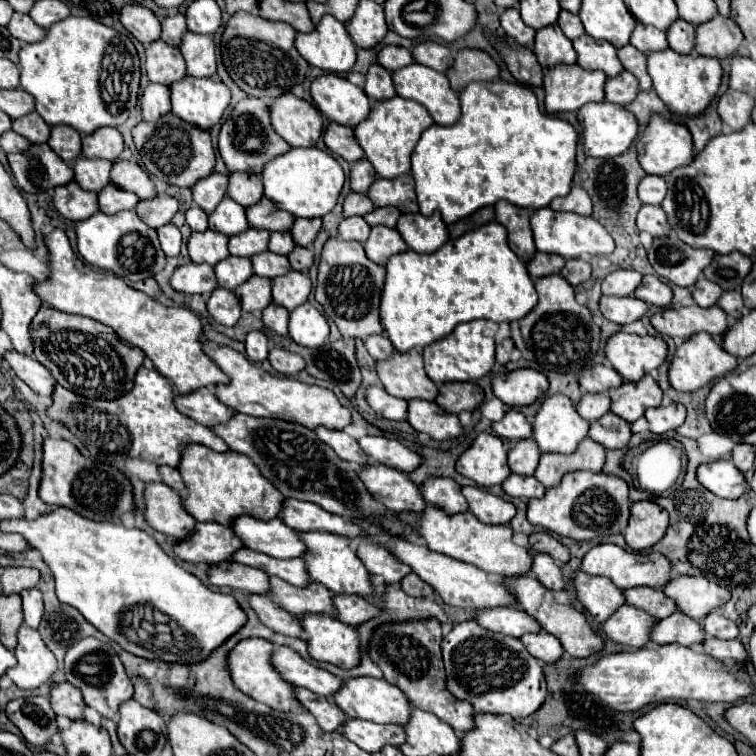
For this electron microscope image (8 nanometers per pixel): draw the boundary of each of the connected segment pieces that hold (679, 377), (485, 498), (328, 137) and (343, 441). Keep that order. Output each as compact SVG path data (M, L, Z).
M696 333L692 335L690 339L682 341L678 347L676 347L676 353L670 361L670 369L668 369L668 381L674 389L678 391L684 391L684 393L692 393L704 385L708 385L710 381L714 379L720 379L724 377L726 373L734 371L736 367L736 357L728 355L714 339L712 335L708 333Z
M464 487L464 497L470 503L470 513L474 513L482 523L490 525L508 525L516 515L516 509L510 501L496 497L478 487Z
M330 123L326 127L326 131L324 131L324 143L326 143L326 147L332 153L340 155L348 163L356 163L356 161L360 161L364 157L362 147L354 139L352 127L338 125L338 123Z
M318 427L316 429L316 435L326 445L330 445L340 459L350 461L350 463L356 463L358 467L364 467L364 465L370 463L370 457L364 455L364 451L360 449L358 441L352 439L350 435L346 435L344 431L324 431L324 427Z

